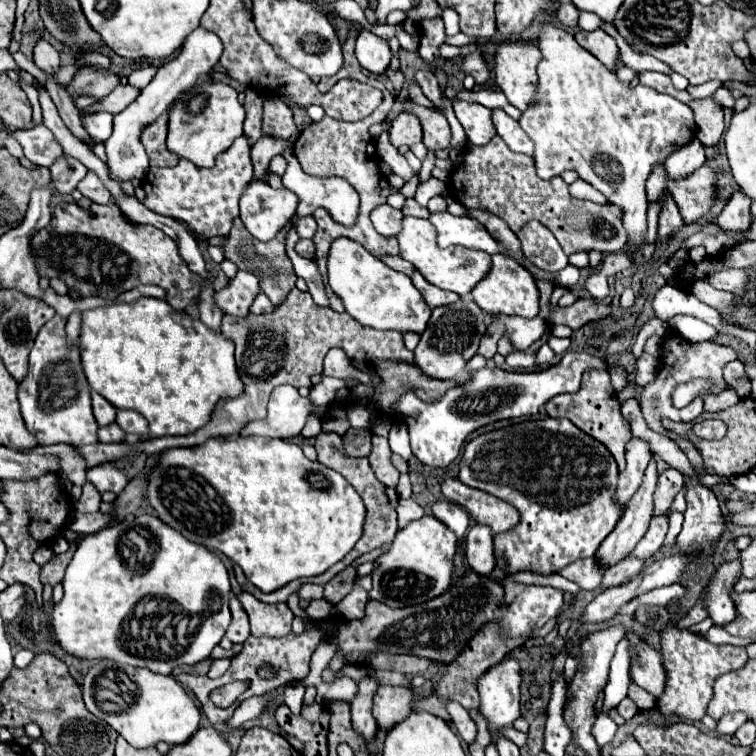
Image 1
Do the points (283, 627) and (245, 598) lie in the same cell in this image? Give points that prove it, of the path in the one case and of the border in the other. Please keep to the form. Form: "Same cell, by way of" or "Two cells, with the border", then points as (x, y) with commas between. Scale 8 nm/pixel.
Same cell, by way of (264, 614)

